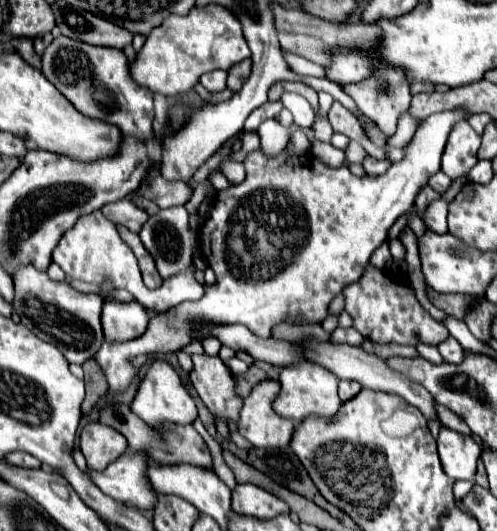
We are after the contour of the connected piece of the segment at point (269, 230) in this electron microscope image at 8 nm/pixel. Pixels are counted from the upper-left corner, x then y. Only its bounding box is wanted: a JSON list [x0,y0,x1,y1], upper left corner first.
[94,112,464,392]

